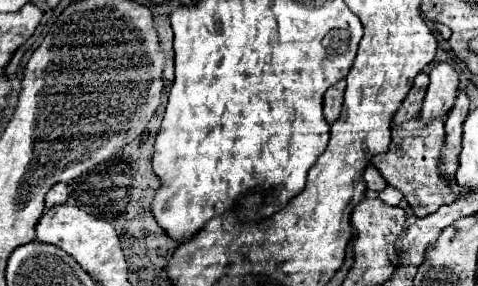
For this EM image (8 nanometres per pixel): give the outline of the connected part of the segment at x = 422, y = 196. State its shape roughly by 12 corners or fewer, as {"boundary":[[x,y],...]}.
{"boundary":[[444,121],[394,125],[372,159],[418,219],[460,191],[438,175]]}

